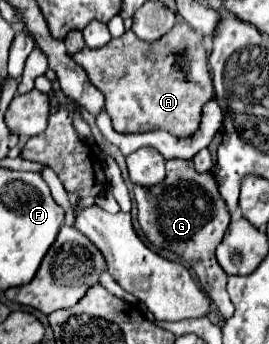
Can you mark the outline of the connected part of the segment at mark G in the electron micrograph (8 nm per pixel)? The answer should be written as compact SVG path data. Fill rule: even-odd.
M166 161L166 179L152 187L134 185L134 199L138 205L138 221L148 241L158 247L182 257L196 273L202 289L218 305L224 319L234 315L234 305L226 293L228 275L216 261L216 245L222 241L230 213L224 199L218 193L218 183L212 171L200 173L192 161Z

